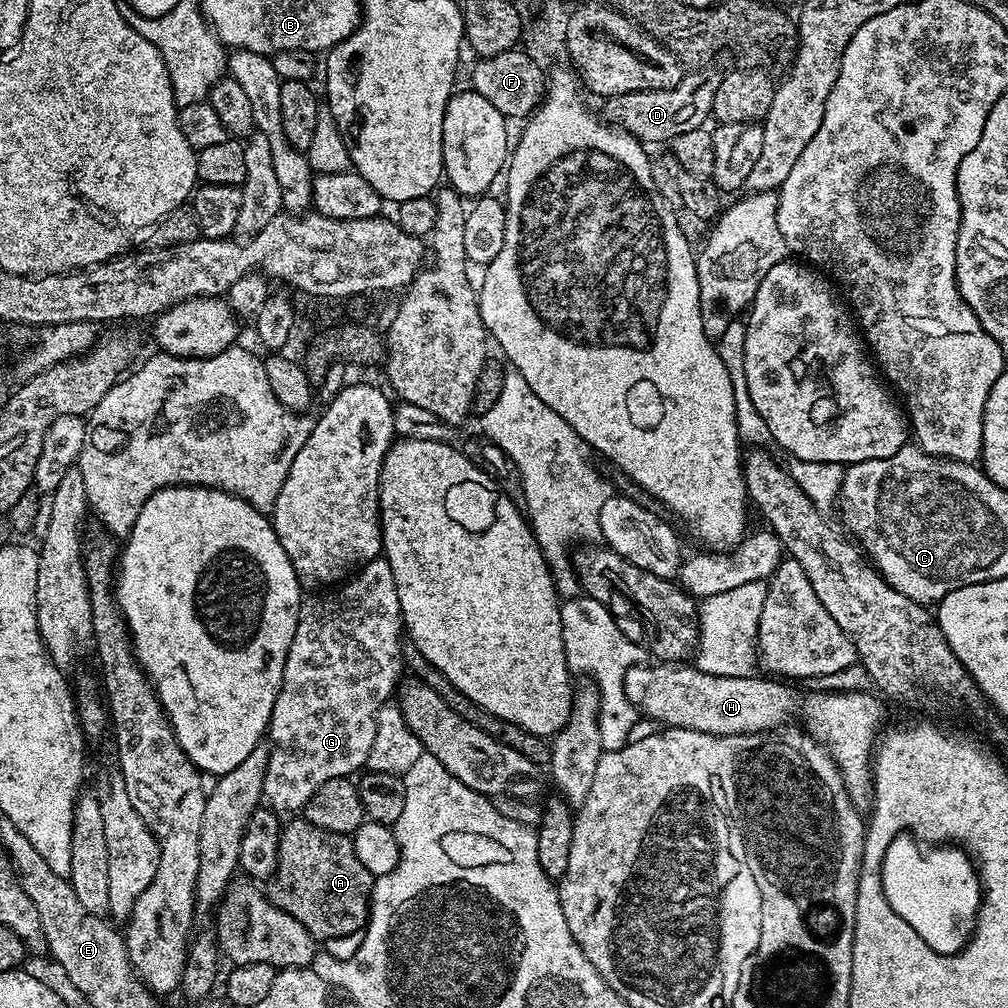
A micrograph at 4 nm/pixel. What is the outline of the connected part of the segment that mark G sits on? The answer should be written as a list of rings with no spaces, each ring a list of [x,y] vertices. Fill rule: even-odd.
[[[383,558],[371,560],[358,574],[339,586],[301,599],[294,642],[290,642],[290,650],[286,654],[282,686],[266,733],[272,744],[268,748],[264,800],[273,812],[299,813],[322,782],[330,782],[330,778],[351,777],[352,772],[359,773],[367,765],[370,746],[374,746],[376,737],[378,710],[393,699],[402,680],[400,671],[406,668],[402,651],[404,631],[398,586],[394,586],[390,562]]]

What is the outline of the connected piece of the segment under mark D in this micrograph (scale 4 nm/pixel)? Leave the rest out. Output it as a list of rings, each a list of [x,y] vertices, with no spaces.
[[[712,66],[685,71],[682,82],[678,82],[678,86],[673,88],[651,88],[641,92],[609,96],[603,101],[603,119],[615,127],[623,128],[645,146],[667,145],[678,134],[686,134],[686,130],[703,128],[712,116],[714,94],[718,91],[721,77],[719,71],[715,72],[708,67]]]

